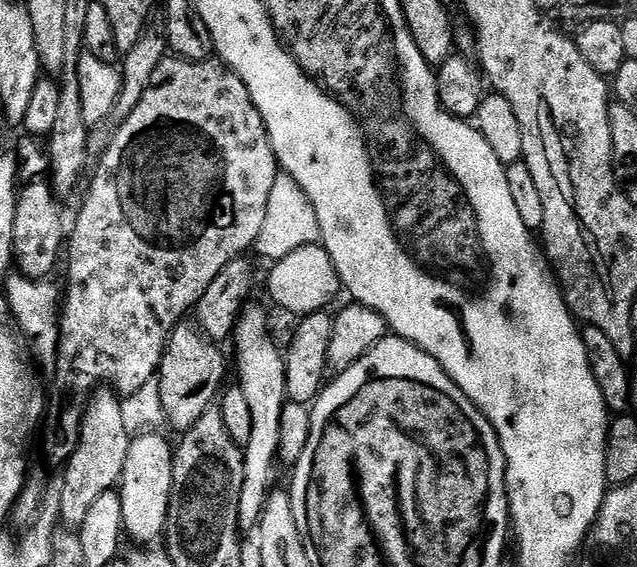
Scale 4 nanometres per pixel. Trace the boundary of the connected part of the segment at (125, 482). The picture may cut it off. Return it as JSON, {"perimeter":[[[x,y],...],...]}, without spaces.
{"perimeter":[[[139,434],[125,454],[125,470],[117,485],[123,503],[123,531],[136,540],[136,545],[151,546],[155,539],[164,535],[167,527],[167,511],[173,486],[173,448],[161,434]]]}

